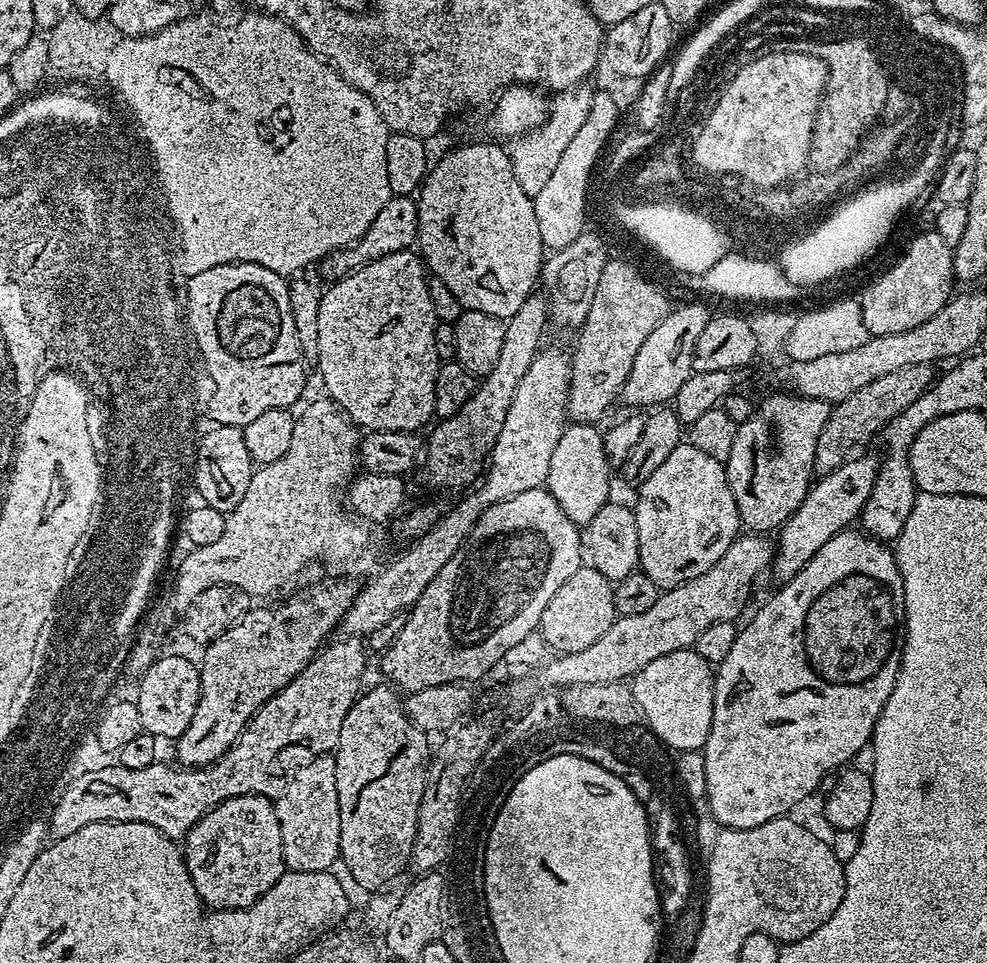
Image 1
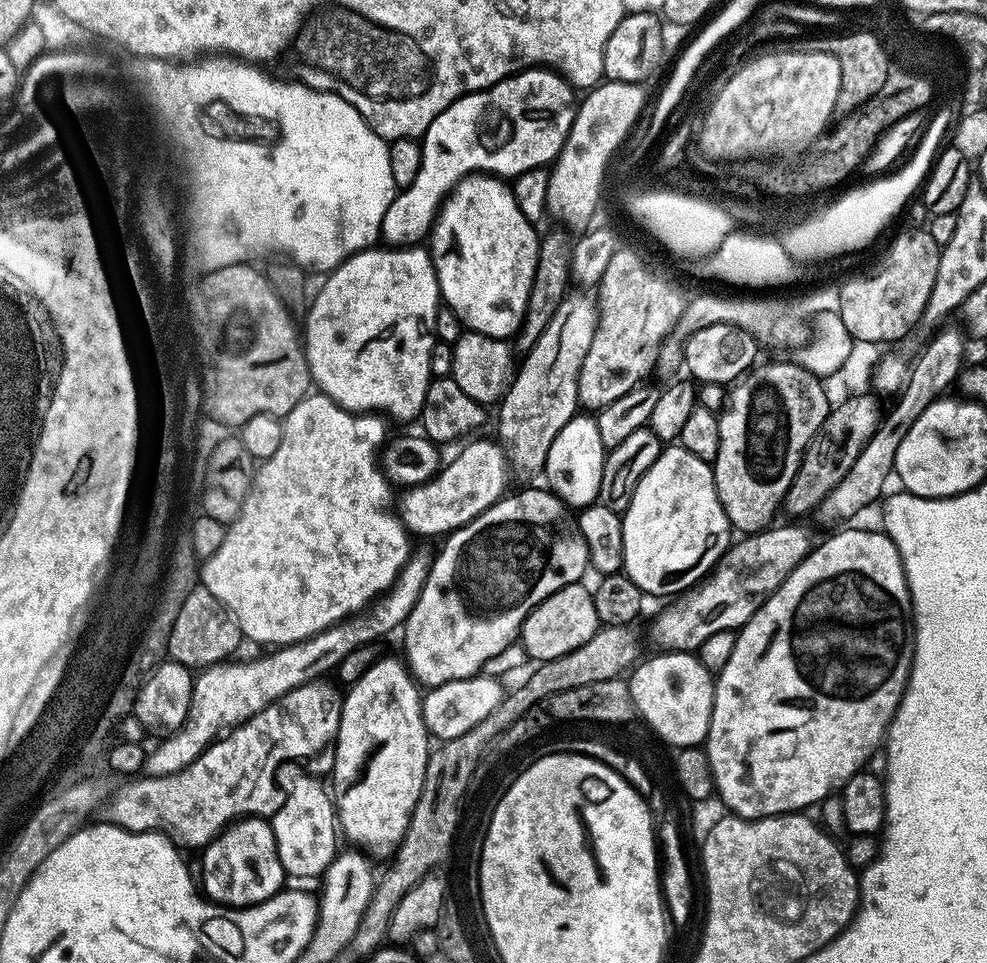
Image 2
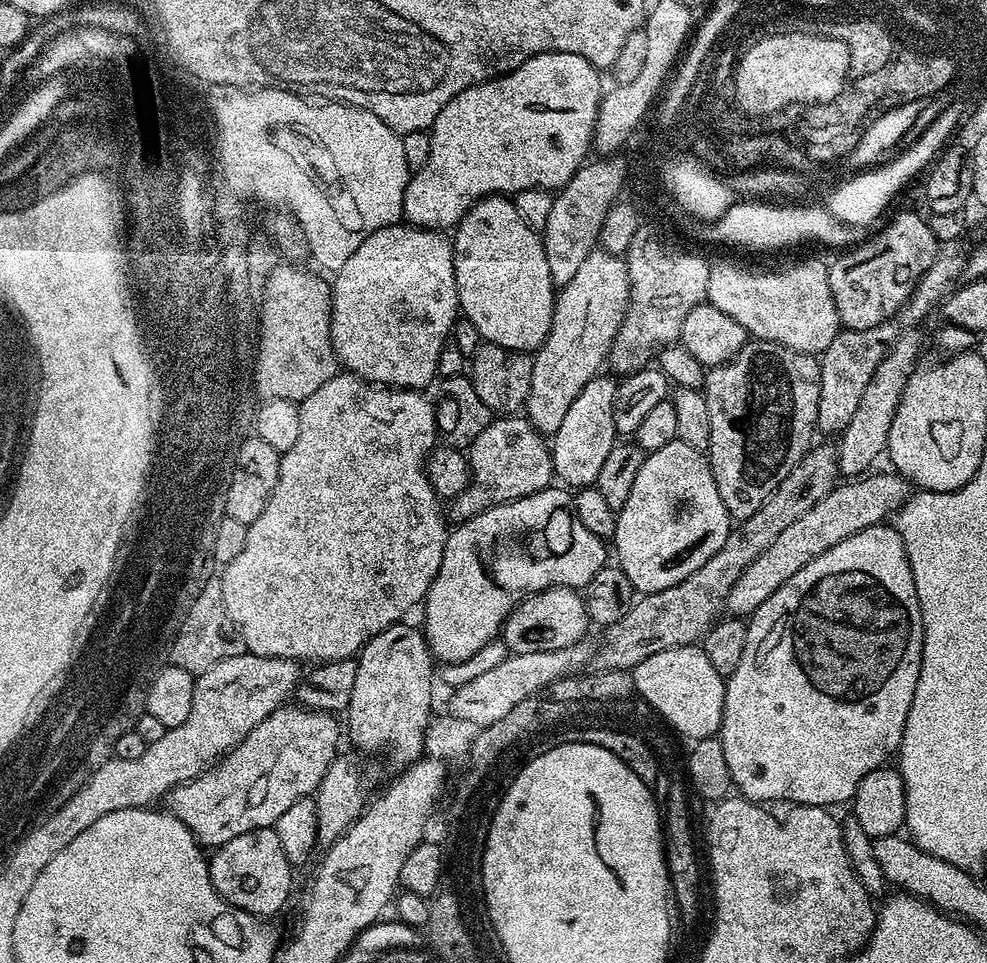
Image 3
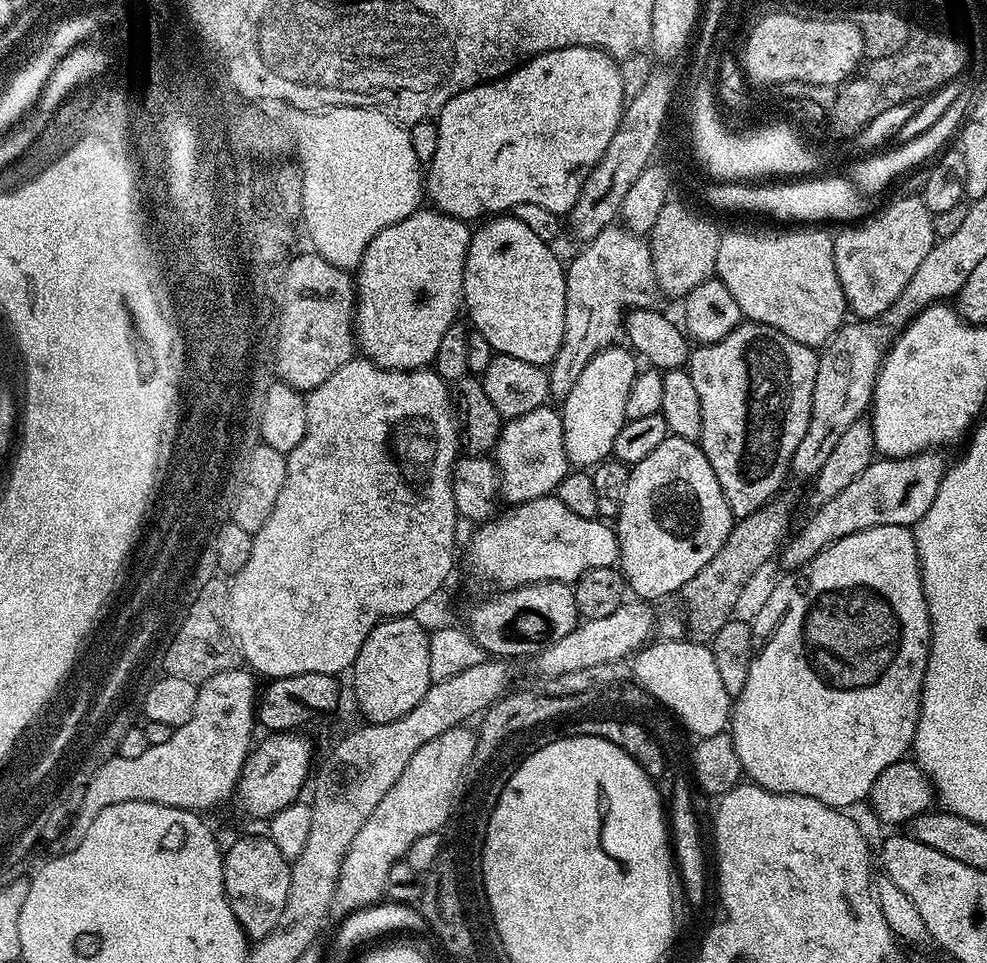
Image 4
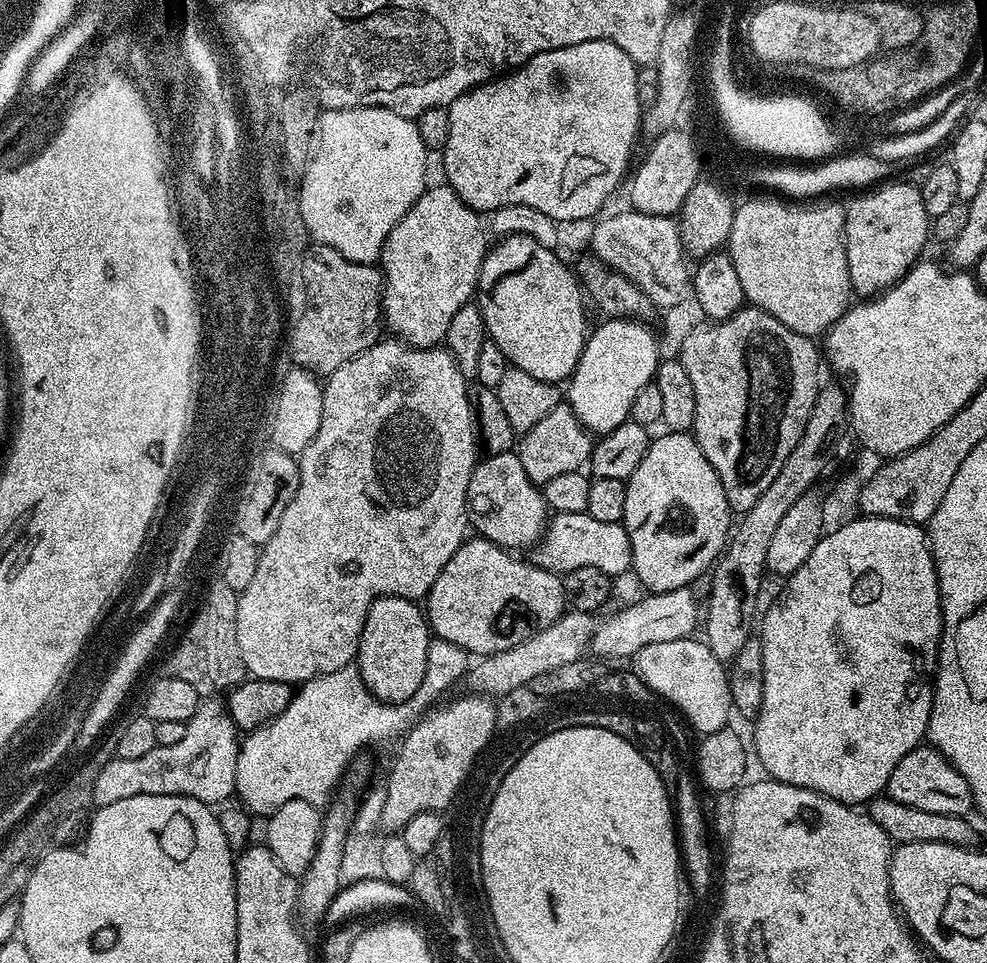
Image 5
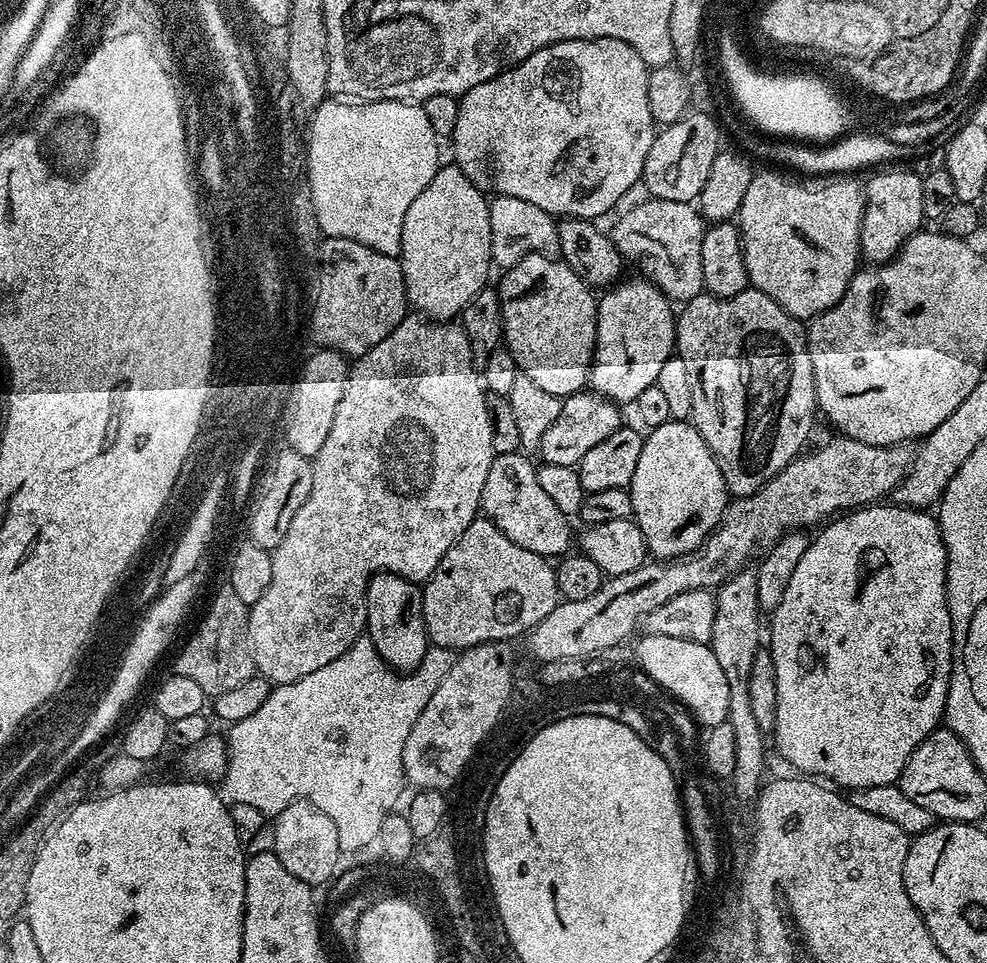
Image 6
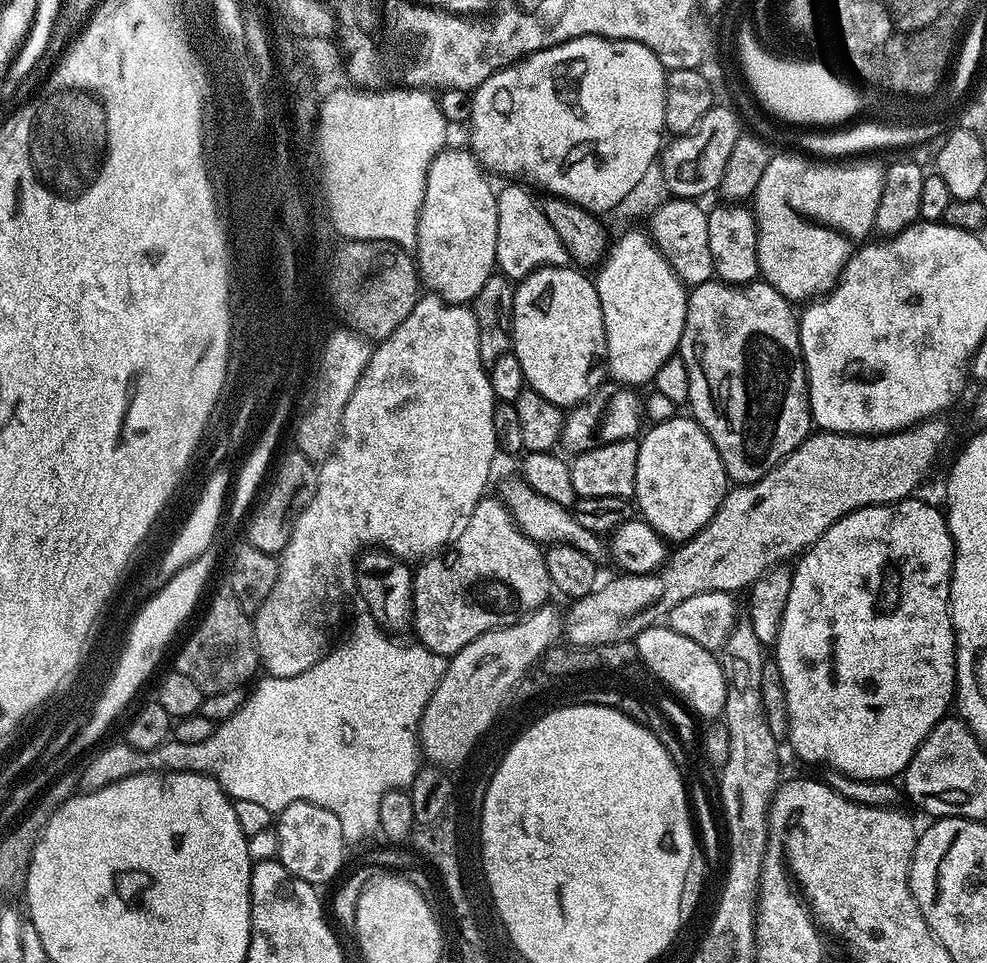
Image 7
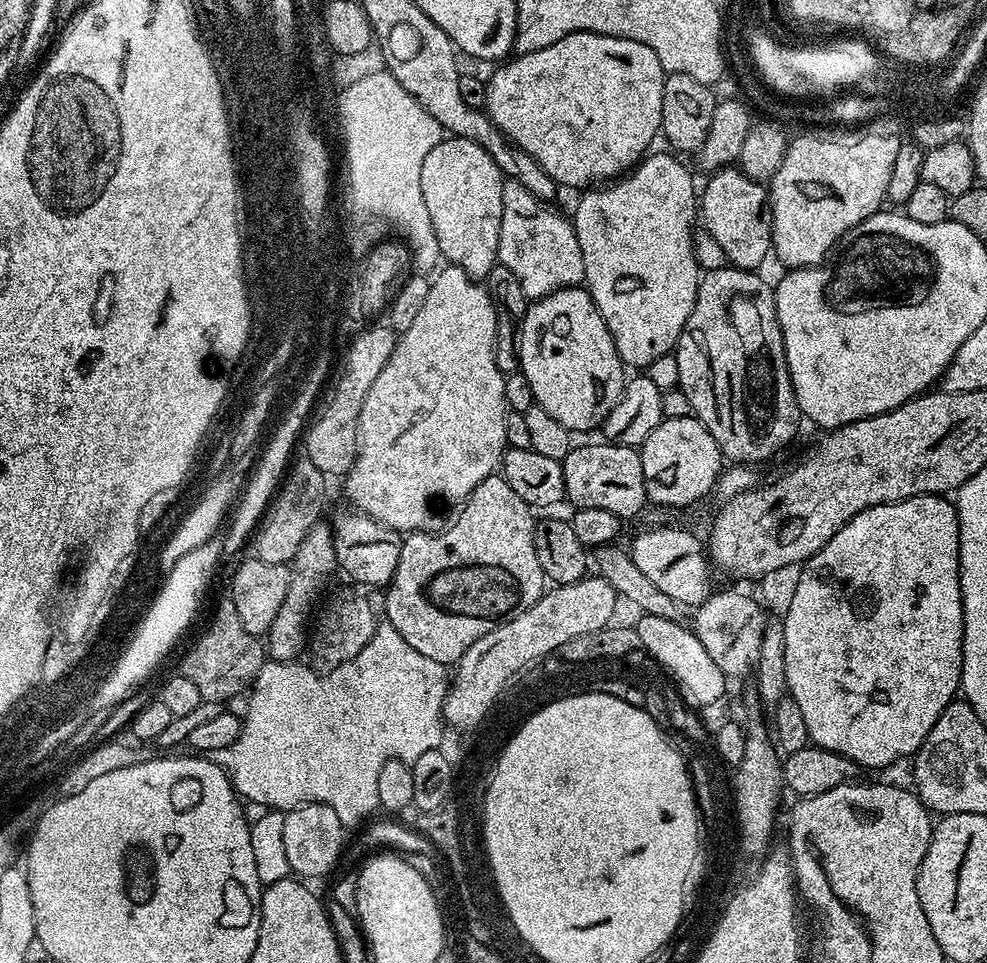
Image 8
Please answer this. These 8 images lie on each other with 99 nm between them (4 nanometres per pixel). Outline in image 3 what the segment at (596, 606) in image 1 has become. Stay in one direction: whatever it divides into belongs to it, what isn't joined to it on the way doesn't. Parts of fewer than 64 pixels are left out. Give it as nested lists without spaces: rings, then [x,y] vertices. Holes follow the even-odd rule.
[[[547,588],[526,597],[506,618],[502,639],[512,654],[534,654],[581,643],[590,629],[584,597],[574,588]]]

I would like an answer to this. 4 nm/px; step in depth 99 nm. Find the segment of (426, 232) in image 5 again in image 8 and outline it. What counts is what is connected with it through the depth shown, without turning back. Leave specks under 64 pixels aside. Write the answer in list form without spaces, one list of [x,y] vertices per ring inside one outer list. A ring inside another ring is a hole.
[[[461,136],[440,139],[422,164],[422,194],[443,259],[473,278],[486,278],[498,262],[505,179],[482,146]]]

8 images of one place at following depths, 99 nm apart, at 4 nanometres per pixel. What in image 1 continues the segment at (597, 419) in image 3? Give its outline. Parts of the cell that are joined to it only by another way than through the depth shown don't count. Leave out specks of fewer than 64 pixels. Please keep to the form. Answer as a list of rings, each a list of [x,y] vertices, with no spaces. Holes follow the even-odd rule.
[[[569,423],[565,427],[562,438],[558,438],[558,446],[554,446],[554,454],[550,458],[550,474],[546,485],[548,492],[562,506],[566,518],[577,526],[583,526],[602,510],[602,506],[609,503],[610,496],[608,491],[612,488],[612,480],[608,477],[608,467],[610,461],[608,455],[604,452],[604,438],[599,427],[590,424],[573,424]]]

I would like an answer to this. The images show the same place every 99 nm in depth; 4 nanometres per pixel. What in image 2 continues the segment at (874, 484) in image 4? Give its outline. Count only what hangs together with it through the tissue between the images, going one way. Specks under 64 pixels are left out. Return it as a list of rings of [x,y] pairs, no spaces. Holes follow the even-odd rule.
[[[777,523],[737,539],[715,570],[679,598],[665,603],[668,605],[652,620],[652,640],[657,649],[695,653],[710,634],[718,634],[718,630],[736,632],[743,626],[814,547],[811,534],[800,525],[803,523],[788,523],[792,524]]]

